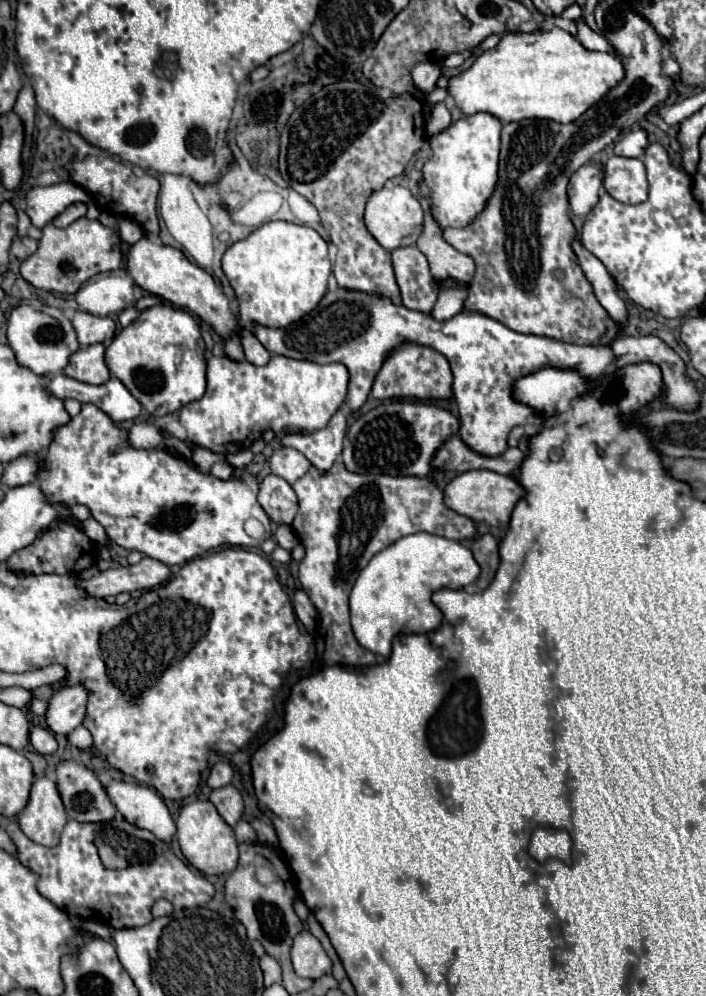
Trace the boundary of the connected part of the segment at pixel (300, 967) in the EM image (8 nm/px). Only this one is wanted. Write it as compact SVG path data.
M303 929L295 939L291 947L291 959L293 969L299 977L319 979L327 973L331 973L331 959L323 951L317 937L313 937L307 929Z

